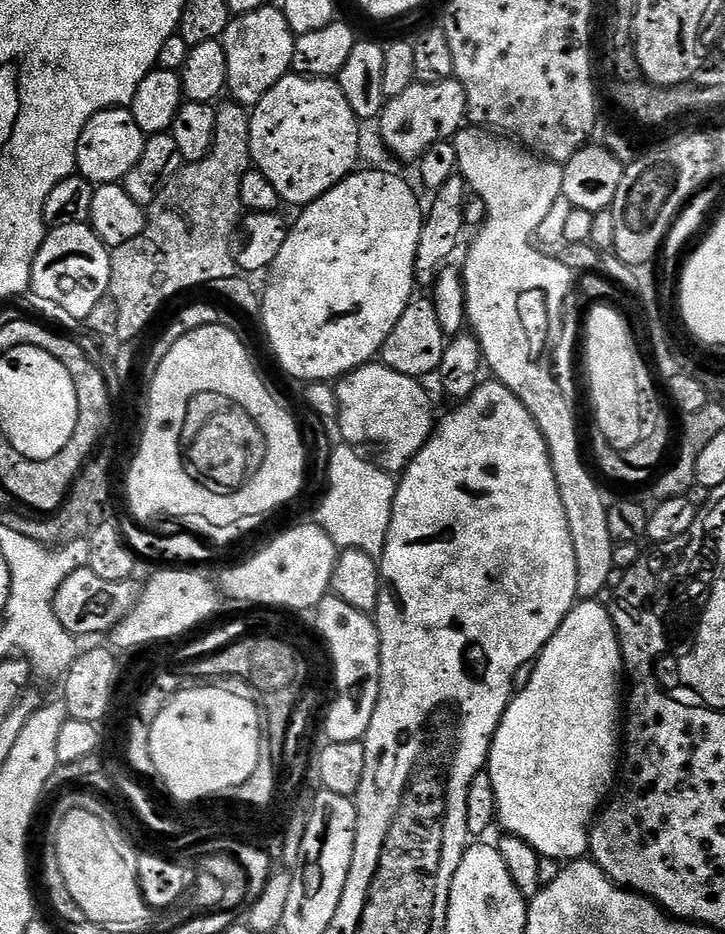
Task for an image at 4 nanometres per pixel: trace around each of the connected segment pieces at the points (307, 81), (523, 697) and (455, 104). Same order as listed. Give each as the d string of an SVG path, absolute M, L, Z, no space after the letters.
M289 74L283 76L258 102L250 112L250 154L255 171L266 174L270 178L274 190L278 190L281 201L285 205L303 206L314 202L326 190L338 186L353 172L357 171L356 159L360 156L361 121L356 119L354 110L350 110L350 102L346 102L346 94L342 94L339 83L335 79L315 80L313 76Z
M585 600L577 603L575 608L570 610L570 614L562 622L562 626L558 626L558 630L550 638L548 645L540 651L540 655L536 657L534 663L531 665L532 677L528 680L528 685L524 689L517 691L512 697L512 701L508 704L508 709L504 712L502 722L498 726L498 730L492 735L492 749L488 752L488 762L486 771L490 774L490 782L494 782L494 798L496 799L496 811L498 813L499 827L504 827L503 831L509 836L518 836L523 840L530 842L534 846L534 850L540 853L541 857L558 859L561 862L571 862L587 857L590 852L590 829L601 811L602 805L609 799L610 793L613 791L614 785L618 780L618 769L622 764L622 696L620 700L620 676L622 680L622 669L624 667L624 660L620 656L620 639L616 633L616 627L612 621L612 613L607 607L604 608L600 602L596 600Z
M456 79L443 80L433 84L414 83L405 92L391 97L384 105L384 111L378 117L380 124L380 136L384 144L400 160L419 161L423 152L428 150L434 142L439 140L452 140L461 128L465 127L468 107L466 106L466 94Z

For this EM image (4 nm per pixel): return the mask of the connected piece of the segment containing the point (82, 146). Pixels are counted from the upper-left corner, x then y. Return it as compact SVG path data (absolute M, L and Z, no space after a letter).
M127 107L107 108L90 122L82 130L82 138L78 138L78 150L76 151L76 172L84 176L92 183L119 184L134 170L138 158L142 158L146 134L134 122L131 111Z

